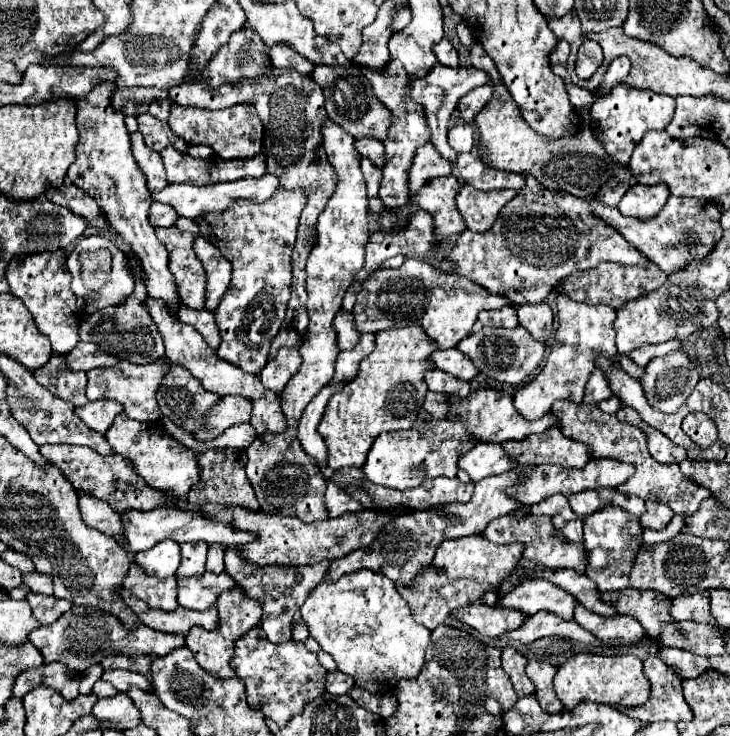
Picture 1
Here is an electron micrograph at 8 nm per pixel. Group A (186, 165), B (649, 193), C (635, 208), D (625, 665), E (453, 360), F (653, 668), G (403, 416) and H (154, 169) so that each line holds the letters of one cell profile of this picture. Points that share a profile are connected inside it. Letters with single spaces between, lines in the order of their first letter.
A
B C
D
E
F
G
H

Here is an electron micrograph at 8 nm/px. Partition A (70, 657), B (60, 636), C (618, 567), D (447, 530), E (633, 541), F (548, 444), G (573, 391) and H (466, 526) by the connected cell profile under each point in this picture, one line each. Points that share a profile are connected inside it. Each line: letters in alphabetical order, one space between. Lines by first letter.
A B
C E
D H
F
G

